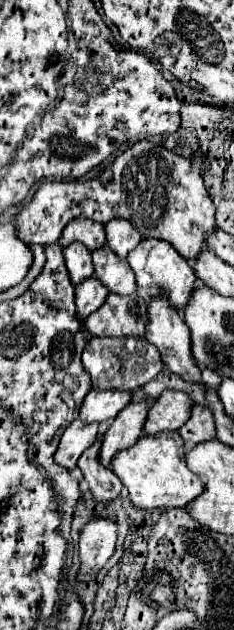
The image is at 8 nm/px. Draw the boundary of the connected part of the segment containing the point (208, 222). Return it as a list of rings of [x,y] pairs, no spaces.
[[[140,141],[108,167],[108,175],[92,181],[46,181],[16,217],[22,241],[40,245],[58,243],[66,223],[80,217],[96,223],[128,219],[136,223],[136,231],[144,239],[156,237],[168,241],[194,267],[206,235],[218,229],[214,205],[198,167],[152,141]]]

